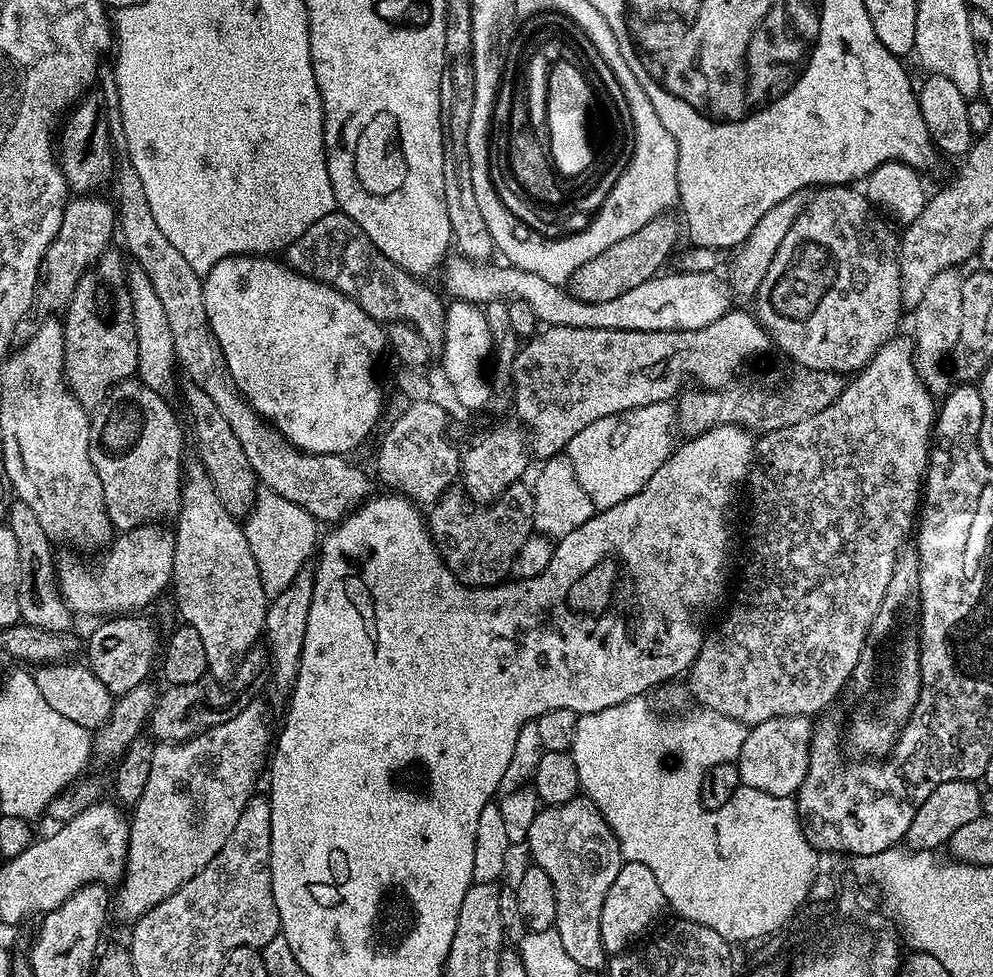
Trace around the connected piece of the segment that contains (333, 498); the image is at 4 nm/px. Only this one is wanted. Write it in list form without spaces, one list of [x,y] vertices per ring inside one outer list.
[[[127,162],[121,164],[121,168],[119,165],[115,169],[114,179],[110,184],[110,188],[116,191],[114,204],[118,209],[118,228],[121,233],[124,231],[124,244],[129,252],[127,255],[136,256],[135,263],[150,278],[150,286],[154,286],[154,294],[158,294],[158,299],[162,301],[162,310],[166,310],[166,322],[170,322],[170,334],[174,337],[175,354],[181,371],[183,373],[185,371],[188,376],[186,378],[213,399],[214,406],[217,406],[225,416],[230,430],[237,435],[238,442],[241,443],[242,450],[245,451],[246,458],[250,461],[257,481],[267,491],[281,494],[295,505],[302,506],[318,522],[339,523],[371,495],[373,489],[371,490],[372,484],[369,478],[358,467],[350,464],[347,461],[349,459],[341,453],[314,455],[312,452],[303,452],[300,448],[294,447],[276,428],[272,427],[268,421],[261,419],[257,412],[249,406],[248,400],[237,389],[233,375],[230,374],[230,368],[226,365],[225,354],[218,346],[217,335],[214,334],[206,318],[204,282],[201,273],[194,271],[190,267],[190,262],[186,262],[186,258],[182,258],[182,254],[174,250],[170,238],[166,238],[166,234],[158,230],[158,222],[154,222],[154,214],[150,214],[150,206],[146,202],[146,190],[142,190],[142,178],[138,178],[131,164]]]

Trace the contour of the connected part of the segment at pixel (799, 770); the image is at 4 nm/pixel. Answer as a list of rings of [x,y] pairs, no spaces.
[[[775,716],[761,724],[751,725],[746,742],[742,742],[738,761],[741,785],[754,787],[756,790],[762,790],[775,796],[795,797],[796,792],[802,786],[802,778],[806,778],[813,727],[813,721],[806,716]]]

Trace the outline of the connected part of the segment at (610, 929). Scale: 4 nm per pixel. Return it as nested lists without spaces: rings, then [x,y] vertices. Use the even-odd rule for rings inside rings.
[[[621,863],[618,878],[614,878],[614,886],[610,886],[606,902],[602,902],[602,946],[605,953],[615,954],[635,945],[665,908],[666,901],[662,886],[658,886],[658,878],[654,878],[646,866]]]

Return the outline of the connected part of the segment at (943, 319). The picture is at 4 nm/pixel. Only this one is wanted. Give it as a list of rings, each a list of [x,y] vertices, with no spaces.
[[[956,268],[942,270],[926,286],[922,302],[914,310],[916,336],[914,335],[914,367],[920,381],[933,397],[943,398],[950,391],[950,372],[946,365],[952,359],[954,346],[958,346],[958,334],[962,334],[962,286],[964,276]]]

